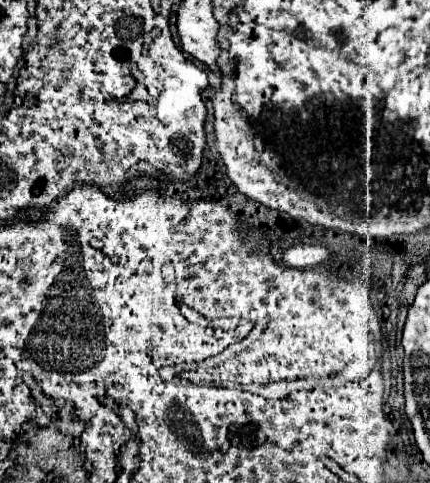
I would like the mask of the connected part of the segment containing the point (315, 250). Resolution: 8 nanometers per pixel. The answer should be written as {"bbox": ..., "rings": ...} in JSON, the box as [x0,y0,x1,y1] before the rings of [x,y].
{"bbox":[281,245,329,267],"rings":[[[297,245],[283,251],[281,259],[287,267],[313,267],[329,257],[323,245]]]}

